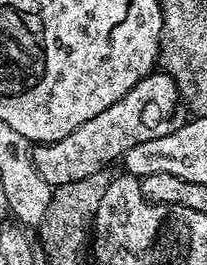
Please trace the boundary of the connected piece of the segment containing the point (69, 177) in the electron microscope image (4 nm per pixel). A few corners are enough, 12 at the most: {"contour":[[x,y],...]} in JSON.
{"contour":[[153,71],[65,139],[36,144],[52,187],[185,123],[177,83]]}

